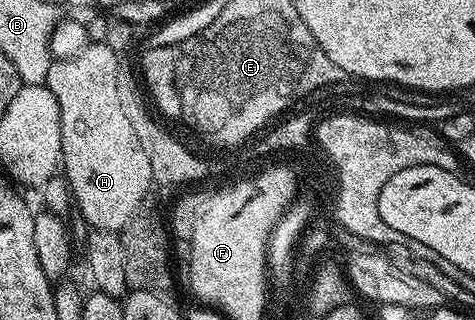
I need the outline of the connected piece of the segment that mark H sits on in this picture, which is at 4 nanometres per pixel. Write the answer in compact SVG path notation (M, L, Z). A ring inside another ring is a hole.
M89 43L71 58L52 60L45 82L60 104L61 169L71 183L77 213L79 209L91 229L107 229L111 233L119 233L140 212L143 189L147 189L149 179L149 158L143 157L141 139L137 139L137 131L133 131L131 114L121 92L119 61L120 54L106 44Z

